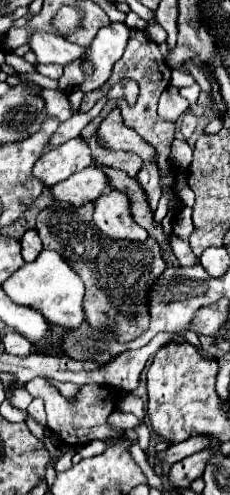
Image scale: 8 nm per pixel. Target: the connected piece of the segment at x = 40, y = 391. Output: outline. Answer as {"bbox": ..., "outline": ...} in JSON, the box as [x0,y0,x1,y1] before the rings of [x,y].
{"bbox":[24,379,122,447],"outline":[[[36,379],[36,381],[28,381],[24,385],[24,389],[32,395],[32,397],[40,397],[46,405],[46,427],[58,435],[62,445],[68,447],[80,447],[86,445],[88,441],[110,441],[116,437],[122,437],[122,429],[110,427],[108,425],[108,415],[116,409],[116,401],[118,401],[118,391],[114,391],[110,385],[104,383],[92,383],[92,385],[82,385],[80,391],[74,395],[74,399],[66,399],[64,395],[60,395],[60,391],[44,379]]]}

